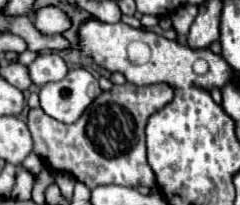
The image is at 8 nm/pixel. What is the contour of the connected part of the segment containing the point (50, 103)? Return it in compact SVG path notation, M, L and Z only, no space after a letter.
M77 68L71 70L63 80L45 84L39 90L39 100L45 114L63 124L73 124L99 94L101 88L98 80L91 76L91 72Z

